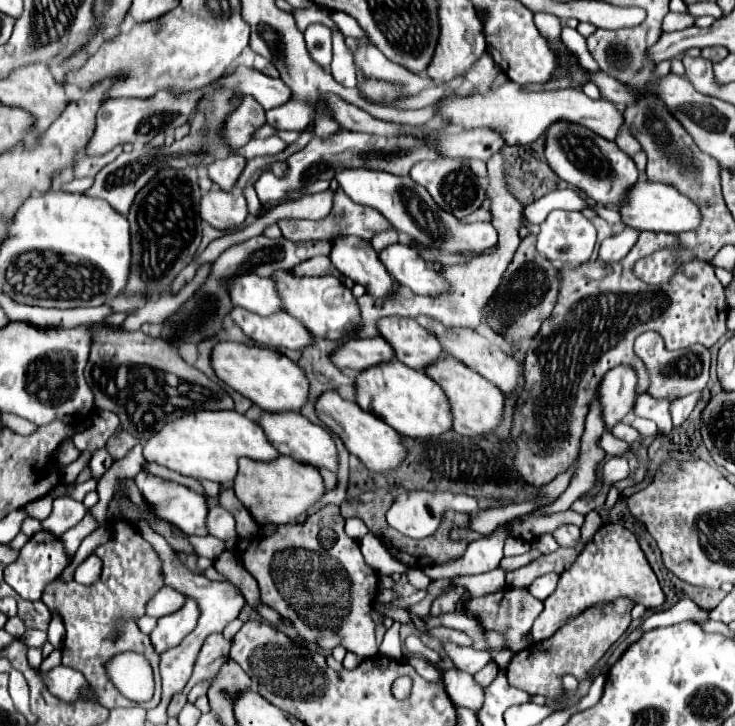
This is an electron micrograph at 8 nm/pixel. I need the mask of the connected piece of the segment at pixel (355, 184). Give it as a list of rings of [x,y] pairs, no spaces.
[[[341,169],[335,179],[339,187],[359,205],[367,205],[377,209],[387,221],[401,233],[407,233],[421,245],[437,247],[441,251],[457,253],[457,251],[481,251],[497,243],[497,231],[491,223],[471,223],[461,225],[451,213],[443,211],[427,193],[427,189],[415,183],[411,177],[399,177],[373,169]]]

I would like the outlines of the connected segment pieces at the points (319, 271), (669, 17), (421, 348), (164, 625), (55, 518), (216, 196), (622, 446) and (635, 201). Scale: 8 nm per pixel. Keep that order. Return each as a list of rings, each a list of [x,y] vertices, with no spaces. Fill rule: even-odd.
[[[313,257],[313,259],[307,259],[307,261],[299,263],[299,265],[295,265],[295,267],[291,269],[291,273],[297,275],[297,277],[305,277],[305,275],[309,275],[309,277],[335,275],[335,277],[341,279],[341,283],[343,283],[345,287],[349,287],[349,289],[353,287],[353,281],[351,281],[349,277],[345,277],[343,273],[339,273],[339,269],[335,269],[335,265],[329,261],[329,257]]]
[[[667,13],[662,22],[662,30],[664,32],[681,31],[693,25],[693,17],[689,13],[679,15],[679,13]]]
[[[385,317],[379,321],[379,333],[391,341],[397,359],[413,369],[425,369],[445,357],[435,333],[419,325],[415,319]]]
[[[187,597],[185,605],[179,611],[165,615],[157,621],[157,627],[151,633],[151,643],[155,651],[163,653],[169,647],[175,647],[177,643],[181,643],[183,637],[195,629],[197,619],[199,619],[199,607],[193,597]]]
[[[57,497],[53,501],[53,513],[41,521],[43,529],[53,532],[55,536],[62,534],[62,527],[73,527],[87,515],[87,507],[81,501],[71,497]]]
[[[209,191],[201,199],[201,219],[211,227],[229,231],[247,219],[247,201],[241,191]]]
[[[603,433],[601,439],[597,441],[597,445],[605,451],[607,457],[613,457],[613,455],[623,455],[625,451],[629,451],[629,445],[625,441],[619,441],[617,437],[613,437],[611,433]]]
[[[639,181],[631,191],[629,191],[629,201],[619,209],[621,219],[625,225],[637,229],[637,231],[663,231],[663,233],[685,233],[691,229],[699,227],[701,213],[695,201],[689,197],[681,195],[675,187],[665,185],[665,183],[653,183],[653,181]]]

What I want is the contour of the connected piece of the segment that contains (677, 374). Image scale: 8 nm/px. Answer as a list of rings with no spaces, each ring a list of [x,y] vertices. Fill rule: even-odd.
[[[641,333],[635,341],[635,353],[645,361],[649,373],[651,373],[651,385],[647,393],[653,397],[669,397],[677,399],[683,395],[689,395],[693,391],[703,391],[707,381],[709,381],[709,363],[711,363],[711,353],[703,345],[693,345],[687,349],[679,351],[667,351],[663,347],[663,339],[659,333]]]

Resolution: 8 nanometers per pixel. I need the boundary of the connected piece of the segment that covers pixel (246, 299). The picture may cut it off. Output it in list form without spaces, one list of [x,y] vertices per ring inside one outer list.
[[[243,275],[231,285],[231,299],[235,305],[245,307],[257,315],[273,315],[283,311],[283,301],[277,295],[275,281],[257,275]]]

